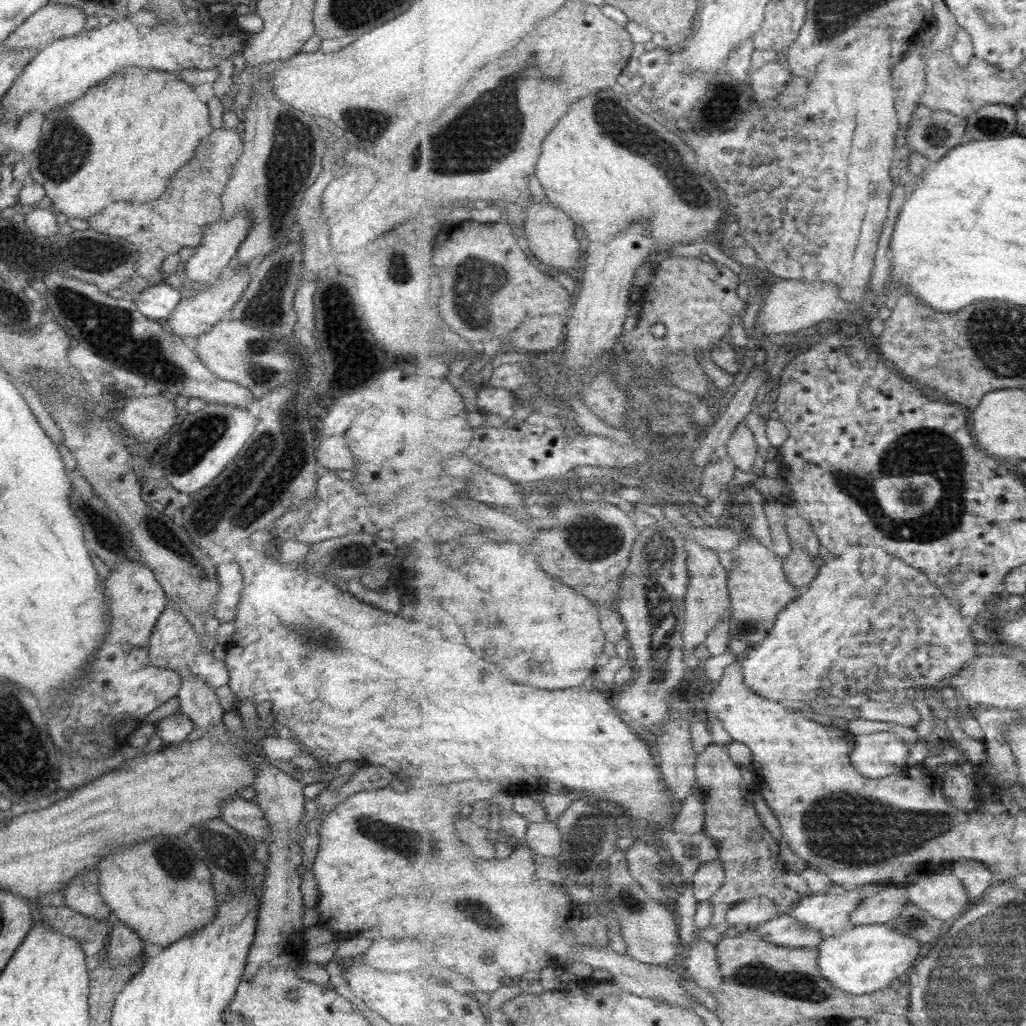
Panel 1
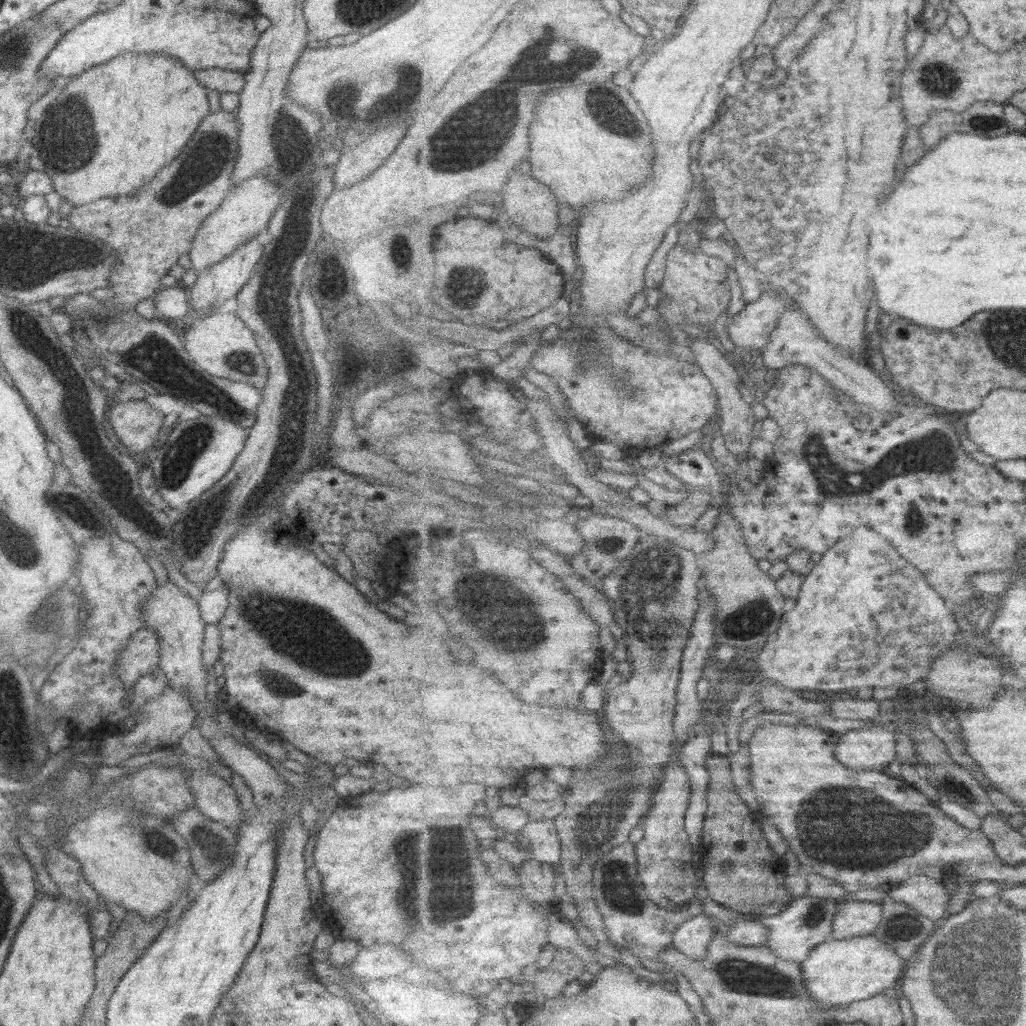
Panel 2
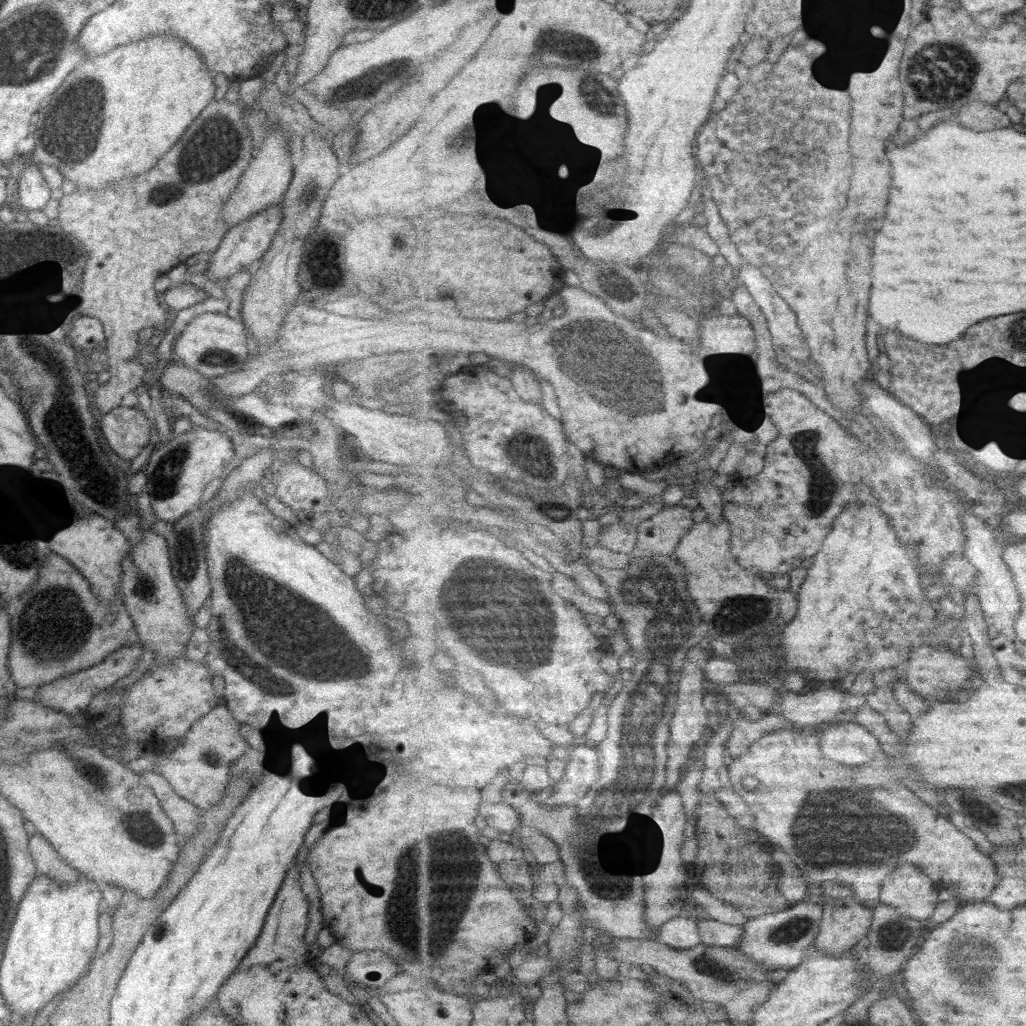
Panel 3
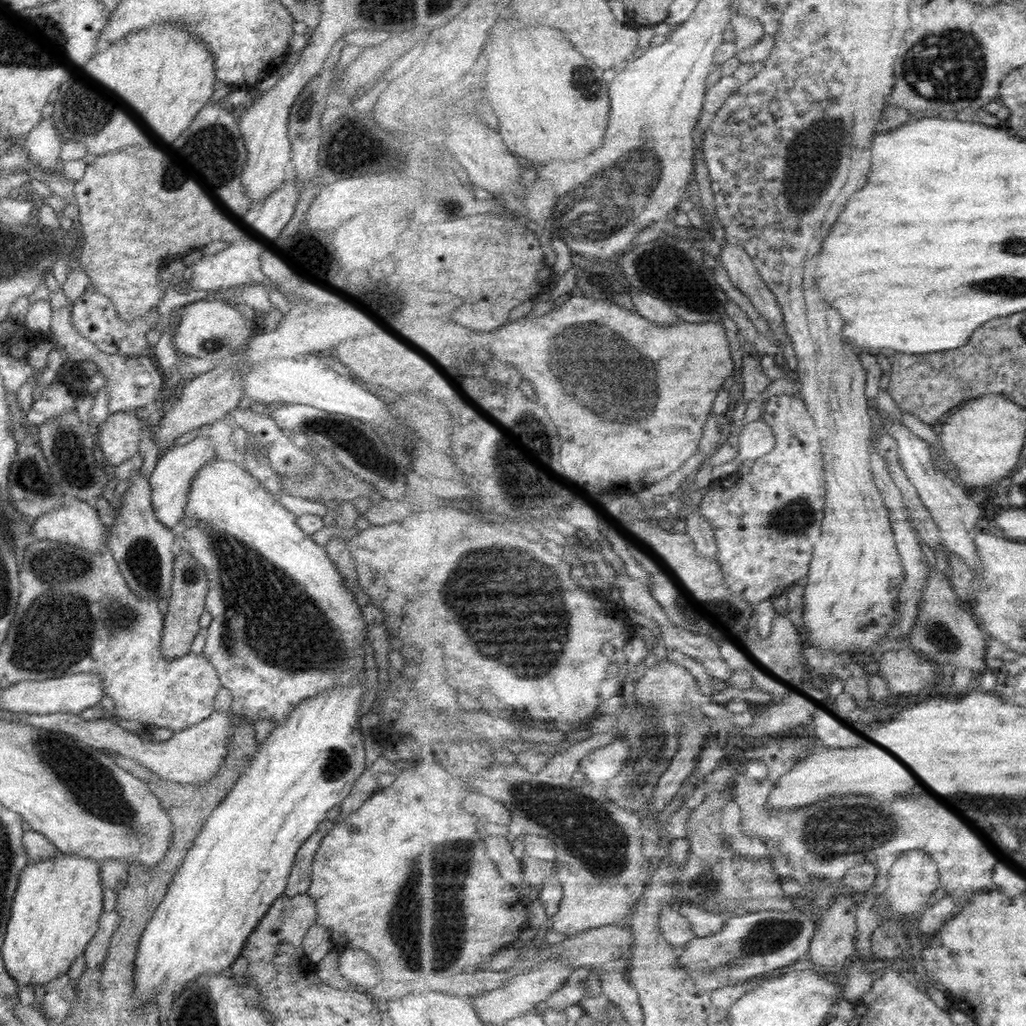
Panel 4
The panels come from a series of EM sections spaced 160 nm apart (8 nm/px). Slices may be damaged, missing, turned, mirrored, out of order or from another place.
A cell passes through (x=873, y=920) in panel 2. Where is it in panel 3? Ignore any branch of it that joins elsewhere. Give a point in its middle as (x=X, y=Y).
(x=847, y=921)

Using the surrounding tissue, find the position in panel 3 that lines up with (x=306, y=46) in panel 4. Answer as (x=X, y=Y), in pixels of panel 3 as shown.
(x=313, y=38)

